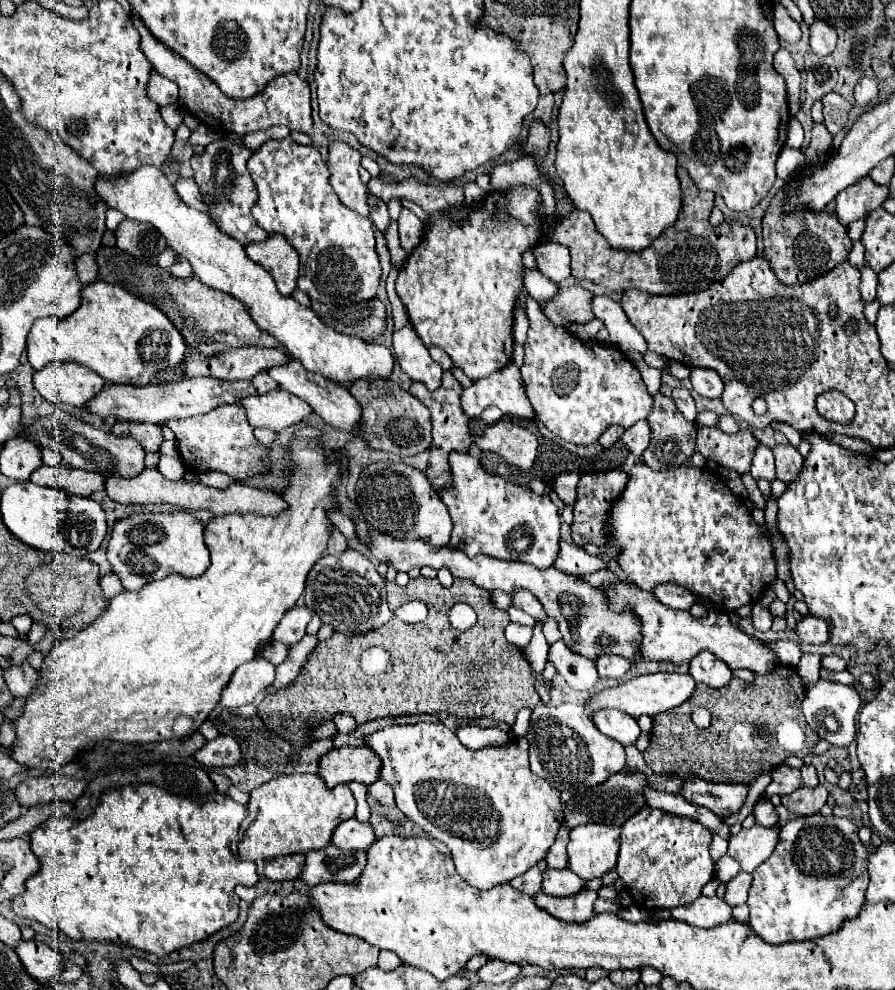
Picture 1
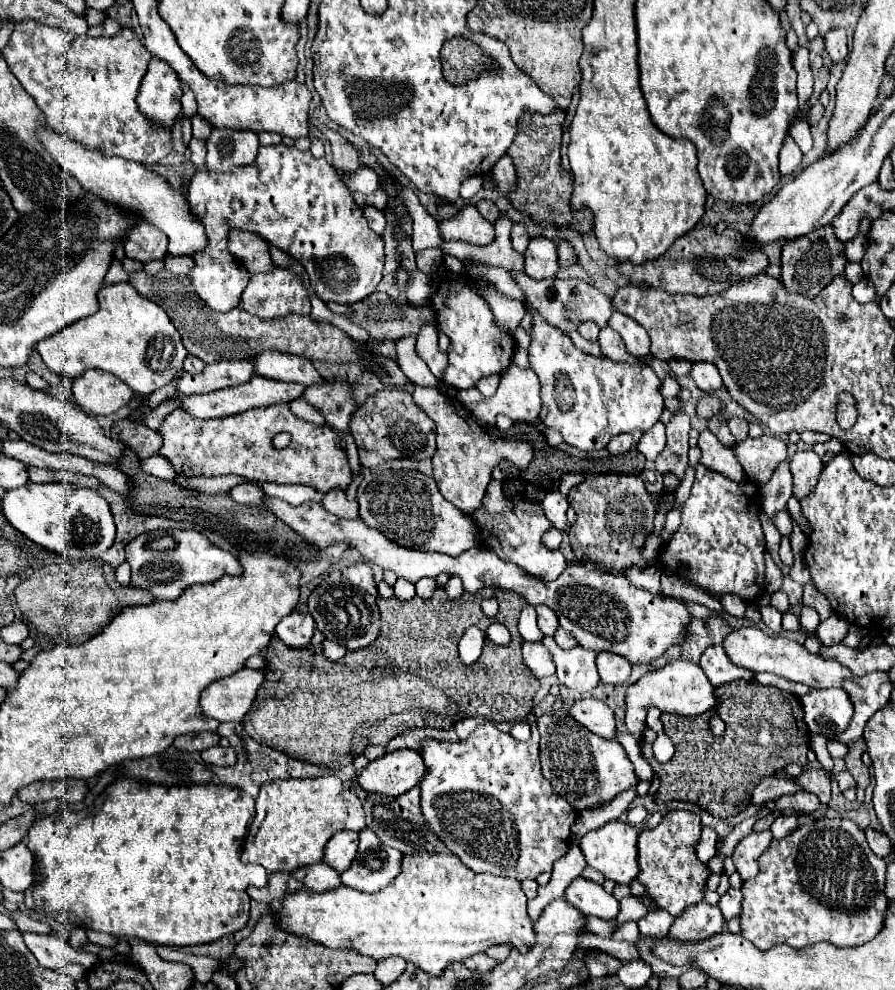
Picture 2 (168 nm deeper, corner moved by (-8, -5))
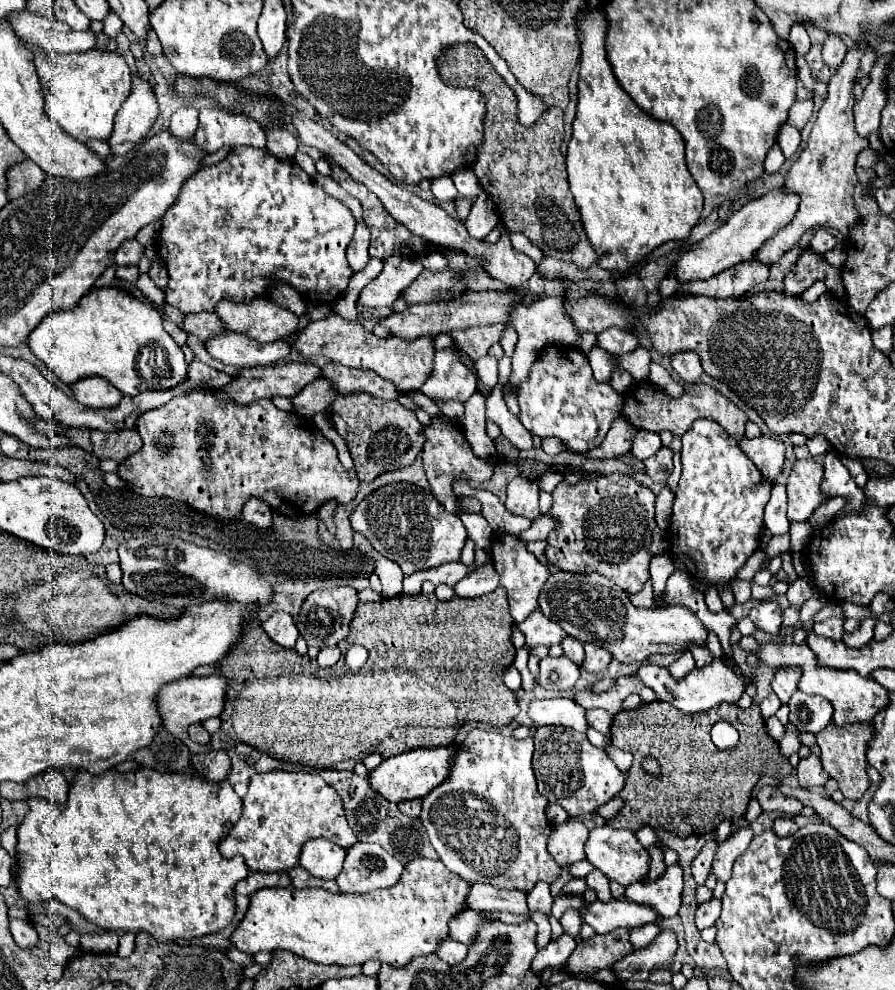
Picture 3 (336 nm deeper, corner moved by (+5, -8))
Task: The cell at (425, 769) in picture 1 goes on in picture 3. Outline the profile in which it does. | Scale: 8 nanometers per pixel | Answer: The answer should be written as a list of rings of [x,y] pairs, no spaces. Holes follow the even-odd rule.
[[[471,730],[467,740],[459,744],[455,766],[451,768],[449,778],[423,798],[421,822],[429,832],[431,846],[437,850],[439,860],[453,874],[467,882],[489,882],[495,888],[523,892],[531,892],[539,880],[551,884],[559,878],[561,866],[545,848],[551,834],[551,824],[545,816],[545,806],[549,802],[537,792],[531,756],[533,738],[517,740],[513,736],[503,736],[491,730]]]

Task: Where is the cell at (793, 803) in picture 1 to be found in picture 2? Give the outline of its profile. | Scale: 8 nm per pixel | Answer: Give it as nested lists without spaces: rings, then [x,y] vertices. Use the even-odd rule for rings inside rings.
[[[798,791],[794,795],[784,795],[776,801],[776,807],[780,811],[798,811],[798,813],[812,813],[820,807],[818,797],[814,797],[814,793],[808,791]]]

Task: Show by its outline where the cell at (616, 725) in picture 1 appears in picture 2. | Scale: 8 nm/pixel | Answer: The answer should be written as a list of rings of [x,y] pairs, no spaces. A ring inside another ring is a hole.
[[[588,697],[574,703],[568,713],[578,723],[582,723],[586,729],[590,729],[592,733],[600,737],[606,737],[606,739],[616,737],[616,717],[614,717],[614,711],[606,703],[594,697]]]

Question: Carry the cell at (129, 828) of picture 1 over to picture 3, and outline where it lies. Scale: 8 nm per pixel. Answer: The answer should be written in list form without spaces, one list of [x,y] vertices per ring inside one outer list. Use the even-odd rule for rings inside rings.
[[[137,768],[127,774],[109,770],[109,772],[103,772],[101,776],[89,776],[87,772],[77,772],[69,786],[69,798],[65,804],[55,804],[45,798],[33,798],[27,802],[27,806],[29,806],[29,812],[23,816],[23,820],[17,826],[17,868],[19,868],[17,870],[17,886],[25,900],[43,902],[47,898],[55,898],[55,900],[67,904],[69,908],[81,912],[85,916],[85,920],[97,924],[103,930],[117,932],[117,934],[129,932],[129,930],[131,932],[149,932],[159,942],[207,936],[207,934],[223,930],[231,922],[231,918],[235,914],[233,890],[235,890],[235,884],[247,876],[247,864],[239,856],[225,858],[217,850],[221,836],[225,836],[225,832],[229,830],[233,820],[240,818],[243,810],[242,799],[236,792],[233,792],[229,782],[207,782],[207,780],[203,780],[199,776],[191,776],[191,774],[161,774],[153,768]]]

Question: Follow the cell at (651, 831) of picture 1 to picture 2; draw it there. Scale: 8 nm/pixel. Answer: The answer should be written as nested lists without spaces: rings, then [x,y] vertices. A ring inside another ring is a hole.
[[[672,809],[662,817],[662,821],[654,829],[648,829],[644,825],[640,835],[638,835],[638,869],[640,869],[640,873],[638,873],[636,879],[646,887],[646,895],[656,903],[656,907],[668,911],[674,917],[678,913],[682,913],[686,907],[704,901],[706,881],[712,875],[712,871],[706,863],[702,863],[696,857],[694,847],[700,841],[700,833],[702,833],[702,823],[700,823],[700,817],[696,813],[682,811],[682,809]]]

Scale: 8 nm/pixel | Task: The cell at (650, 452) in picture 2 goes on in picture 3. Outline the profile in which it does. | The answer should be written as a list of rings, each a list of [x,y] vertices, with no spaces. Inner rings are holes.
[[[639,430],[637,436],[635,436],[635,442],[633,442],[631,452],[633,452],[635,458],[647,460],[647,458],[651,458],[659,448],[661,448],[661,438],[659,438],[659,434]]]

